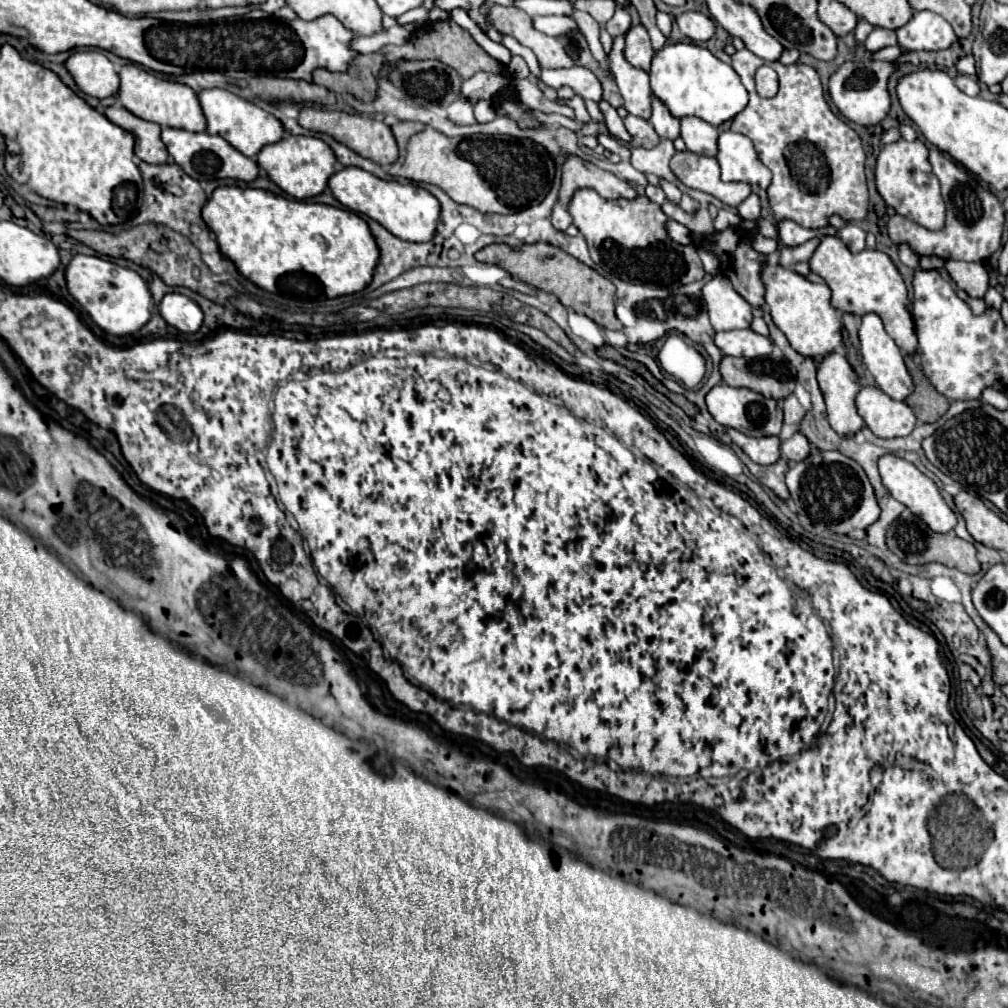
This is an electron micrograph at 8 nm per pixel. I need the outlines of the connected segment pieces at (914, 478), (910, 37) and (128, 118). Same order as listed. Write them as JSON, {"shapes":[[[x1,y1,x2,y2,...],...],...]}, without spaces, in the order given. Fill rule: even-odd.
{"shapes":[[[890,453,890,455,880,457,878,469,880,469,880,475,882,475,882,483,888,487,890,495,894,499,898,499,900,503,904,503,914,515,922,517,932,531,948,533,948,531,954,529,954,525,956,525,954,511,946,505,946,501,944,501,940,489,936,487,936,483,930,477,926,477,914,463,902,459,902,457,894,455,894,453]],[[918,11,912,19,896,29,898,47,906,51,938,51,948,49,958,37,950,23,932,13,932,11]],[[120,103,108,107,106,117,136,137,134,153,142,161,146,161,146,163,166,163,168,161,168,149,164,147,164,143,160,139,162,127,158,123,150,123,150,121,144,121,144,119,132,115]]]}

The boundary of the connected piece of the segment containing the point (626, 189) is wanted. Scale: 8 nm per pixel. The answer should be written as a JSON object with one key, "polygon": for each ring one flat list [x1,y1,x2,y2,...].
{"polygon":[[570,157,562,167,562,189,560,189,560,203,568,207,572,195,578,189,594,189,606,199,636,199,638,193,626,181,618,179,616,175,580,159]]}

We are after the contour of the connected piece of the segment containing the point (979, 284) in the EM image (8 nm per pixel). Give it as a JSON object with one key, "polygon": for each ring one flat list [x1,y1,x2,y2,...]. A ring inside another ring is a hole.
{"polygon":[[946,261,946,269,954,283,964,289,974,299,982,299,988,291,988,271,982,263,964,263,964,261]]}

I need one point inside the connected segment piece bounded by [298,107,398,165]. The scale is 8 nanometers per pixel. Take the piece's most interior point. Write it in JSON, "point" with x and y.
{"point":[371,138]}

